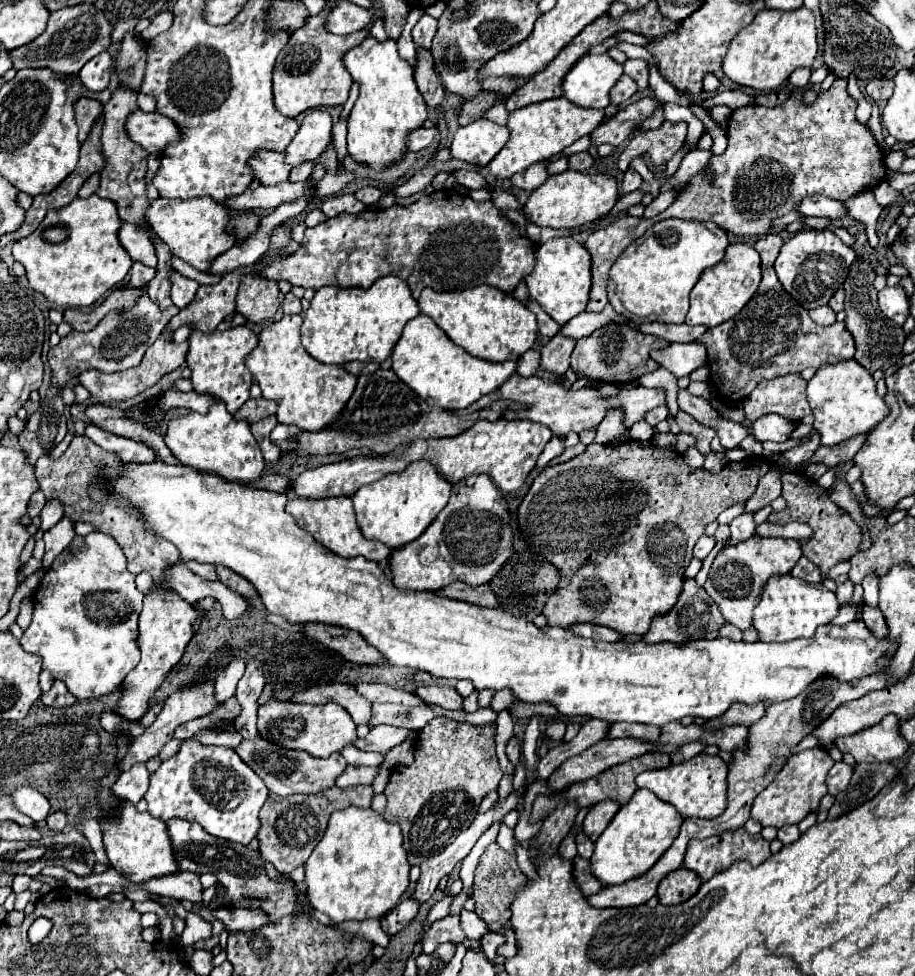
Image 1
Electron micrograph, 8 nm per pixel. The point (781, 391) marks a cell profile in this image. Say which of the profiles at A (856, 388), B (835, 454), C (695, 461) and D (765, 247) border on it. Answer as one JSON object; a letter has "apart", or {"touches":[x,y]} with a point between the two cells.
{"A":{"touches":[806,398]},"B":"apart","C":"apart","D":{"touches":[767,379]}}

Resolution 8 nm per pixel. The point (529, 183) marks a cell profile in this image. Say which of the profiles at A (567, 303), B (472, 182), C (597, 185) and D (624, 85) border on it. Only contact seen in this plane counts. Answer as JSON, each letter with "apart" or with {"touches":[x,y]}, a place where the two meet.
{"A":"apart","B":"apart","C":{"touches":[540,184]},"D":"apart"}

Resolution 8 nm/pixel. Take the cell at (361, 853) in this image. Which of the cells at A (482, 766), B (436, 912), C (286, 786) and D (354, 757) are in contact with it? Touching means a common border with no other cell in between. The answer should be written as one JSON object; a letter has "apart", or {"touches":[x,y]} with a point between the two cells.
{"A":{"touches":[401,834]},"B":"apart","C":"apart","D":"apart"}

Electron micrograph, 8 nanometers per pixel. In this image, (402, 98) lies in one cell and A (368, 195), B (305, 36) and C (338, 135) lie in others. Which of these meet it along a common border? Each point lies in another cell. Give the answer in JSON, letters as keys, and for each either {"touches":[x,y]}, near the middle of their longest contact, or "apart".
{"A":"apart","B":{"touches":[346,52]},"C":{"touches":[347,135]}}

